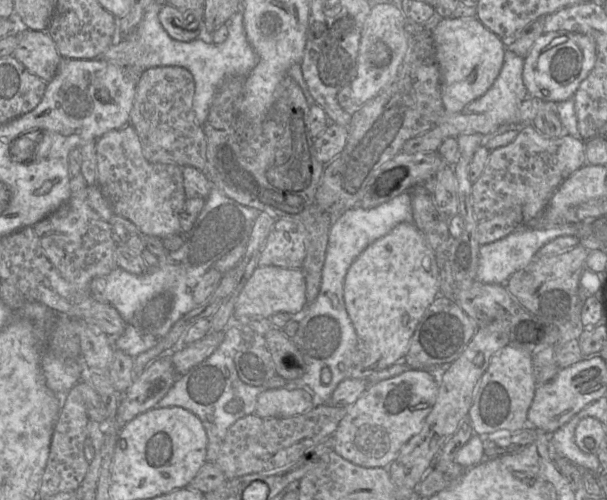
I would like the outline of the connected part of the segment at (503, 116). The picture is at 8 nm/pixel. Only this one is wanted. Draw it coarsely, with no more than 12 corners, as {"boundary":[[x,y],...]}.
{"boundary":[[506,49],[501,71],[461,113],[517,124],[529,97],[521,57]]}

